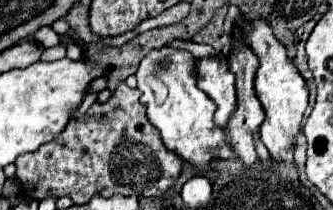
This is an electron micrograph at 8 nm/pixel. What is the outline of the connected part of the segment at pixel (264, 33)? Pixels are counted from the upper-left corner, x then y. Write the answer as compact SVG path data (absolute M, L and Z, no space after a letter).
M237 19L237 25L245 31L249 47L259 57L259 69L255 73L255 93L265 111L265 121L261 123L261 141L269 149L271 157L275 161L281 161L279 153L293 149L301 133L301 121L303 121L303 113L309 101L307 83L301 77L301 73L295 69L295 65L289 61L285 47L273 37L271 27L267 27L263 19L257 19L253 23L245 19Z

